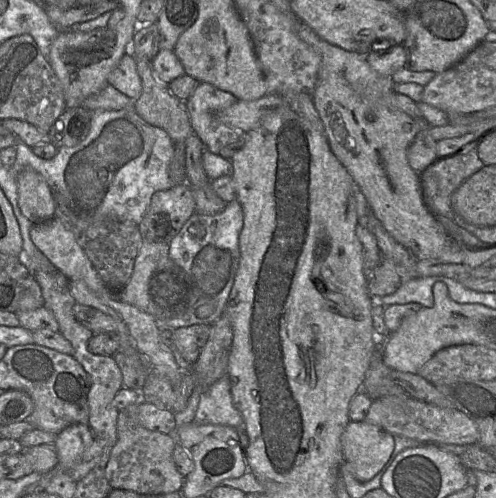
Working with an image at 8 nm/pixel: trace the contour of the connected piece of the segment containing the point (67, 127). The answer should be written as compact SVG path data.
M82 106L67 108L50 128L50 143L56 148L79 144L89 132L92 116L93 112Z

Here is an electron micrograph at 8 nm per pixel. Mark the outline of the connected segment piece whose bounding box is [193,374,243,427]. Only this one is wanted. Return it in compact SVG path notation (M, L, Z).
M226 374L202 392L193 422L232 427L243 423L241 413L233 405L231 382Z

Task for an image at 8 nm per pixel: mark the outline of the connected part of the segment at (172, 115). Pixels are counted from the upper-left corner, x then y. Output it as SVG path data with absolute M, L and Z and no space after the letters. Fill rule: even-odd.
M135 58L137 73L142 83L140 97L133 101L133 108L148 124L167 132L174 143L185 140L194 132L185 103L171 94L167 85L159 81L152 69L151 61Z

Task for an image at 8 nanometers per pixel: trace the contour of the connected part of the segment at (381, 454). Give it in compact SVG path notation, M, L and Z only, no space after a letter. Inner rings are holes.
M350 421L342 435L344 461L349 463L360 482L374 478L389 462L394 451L394 437L380 427L365 421Z

